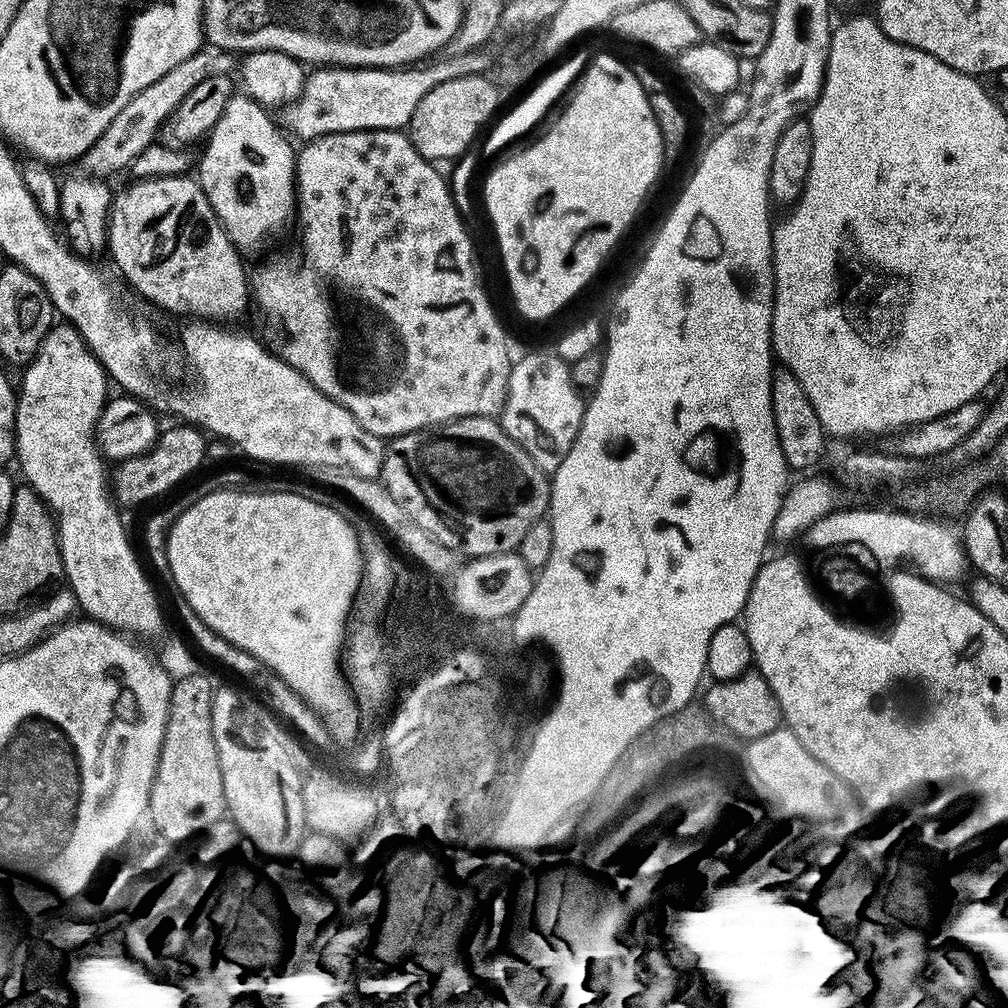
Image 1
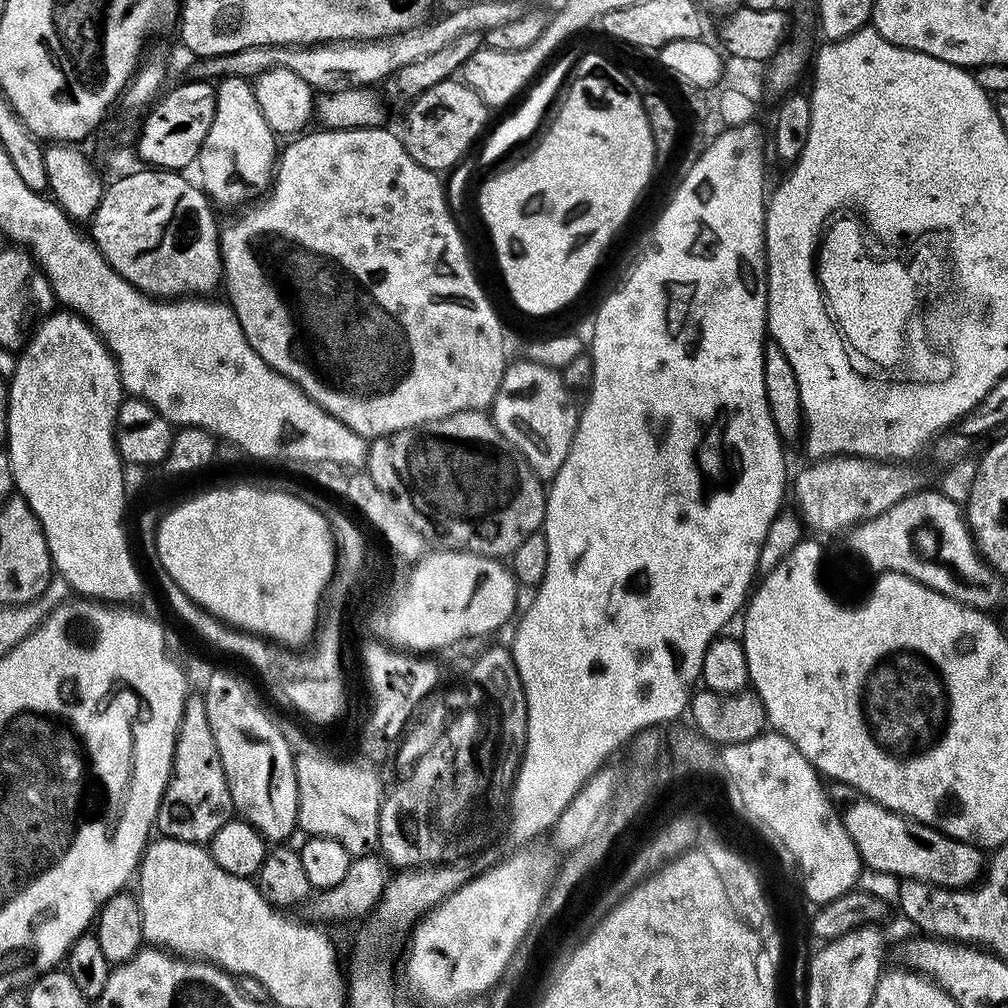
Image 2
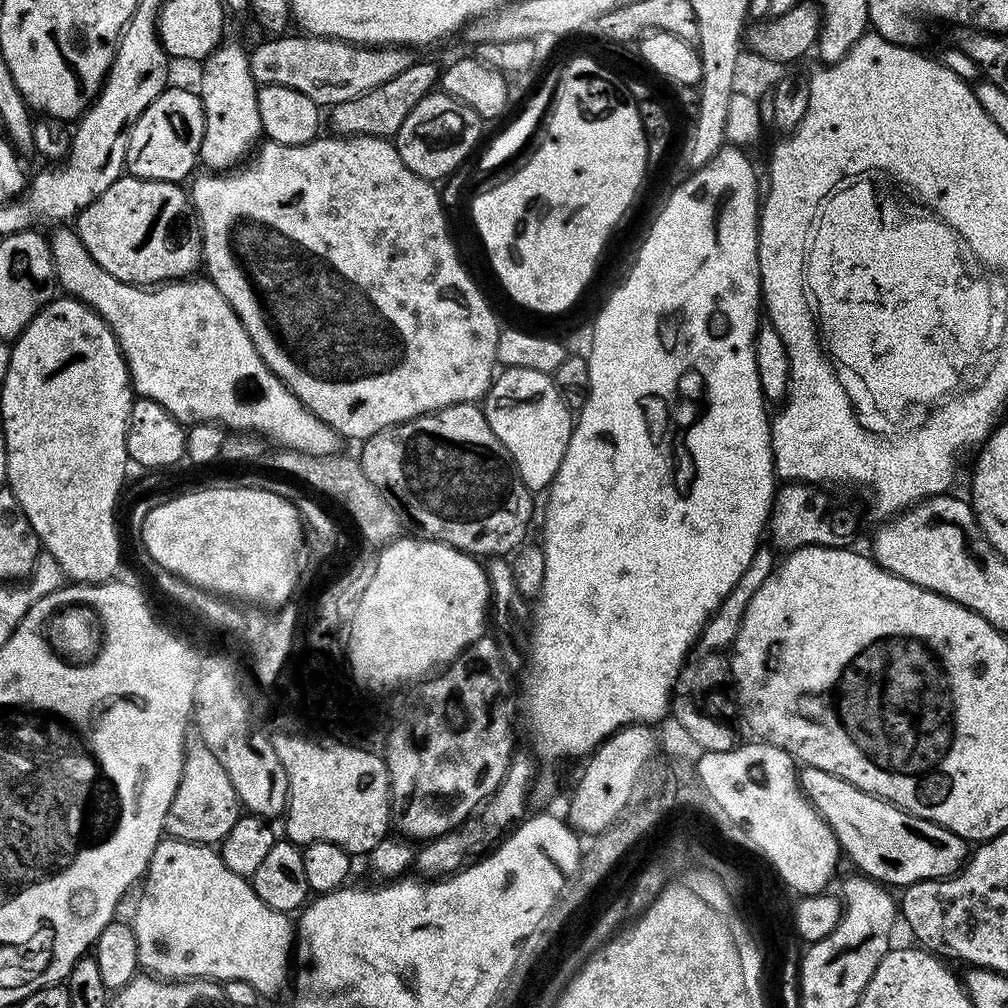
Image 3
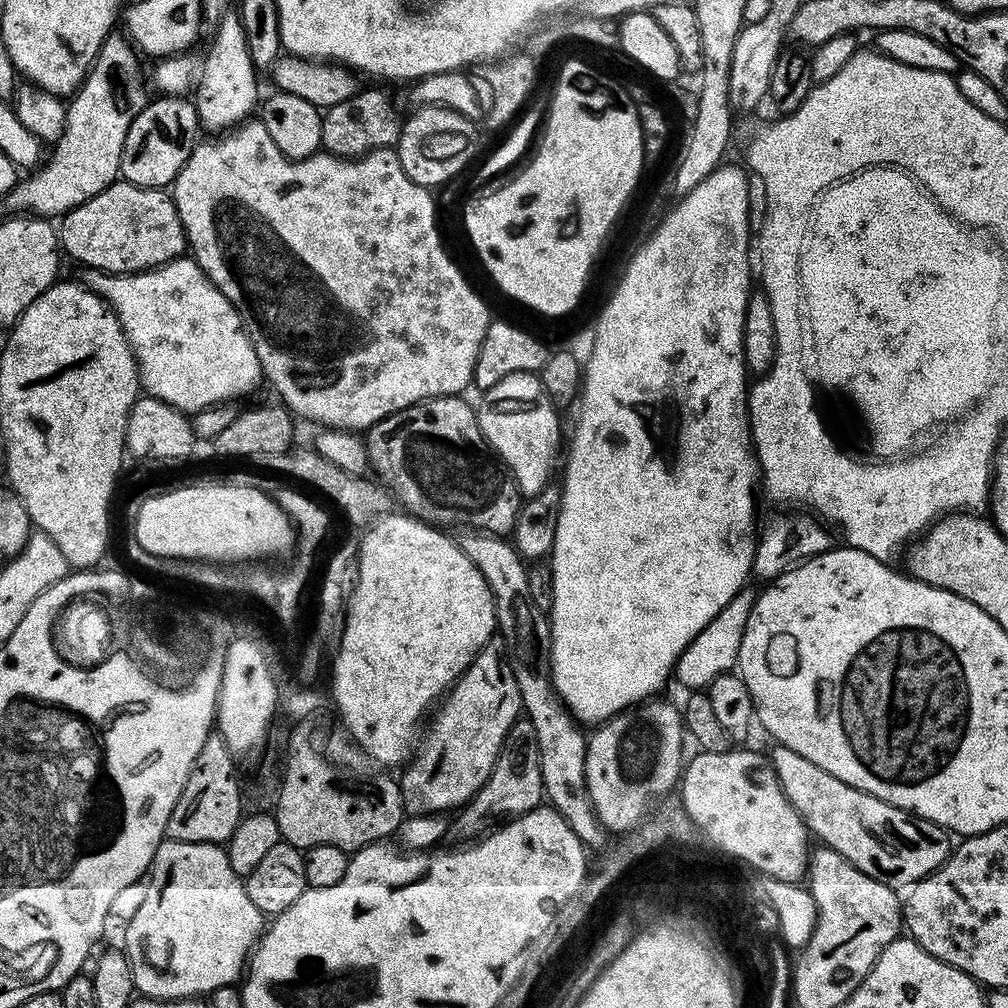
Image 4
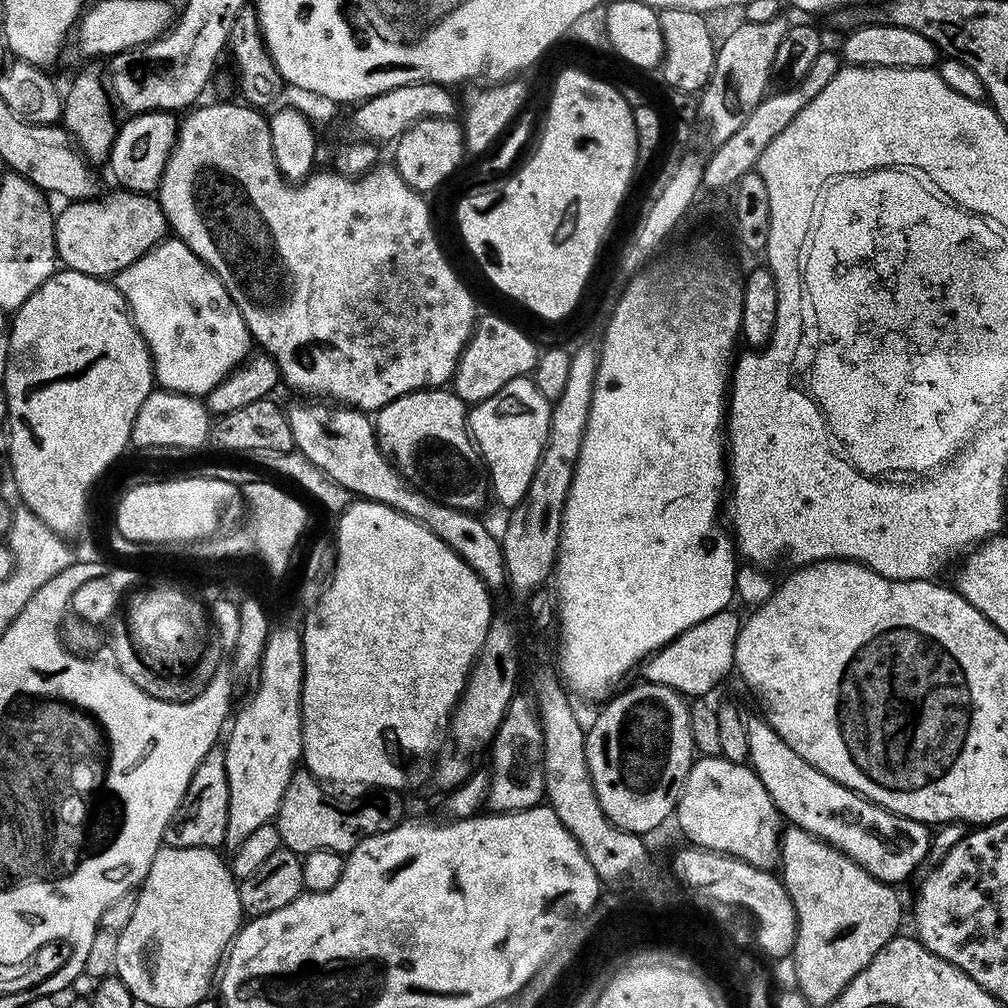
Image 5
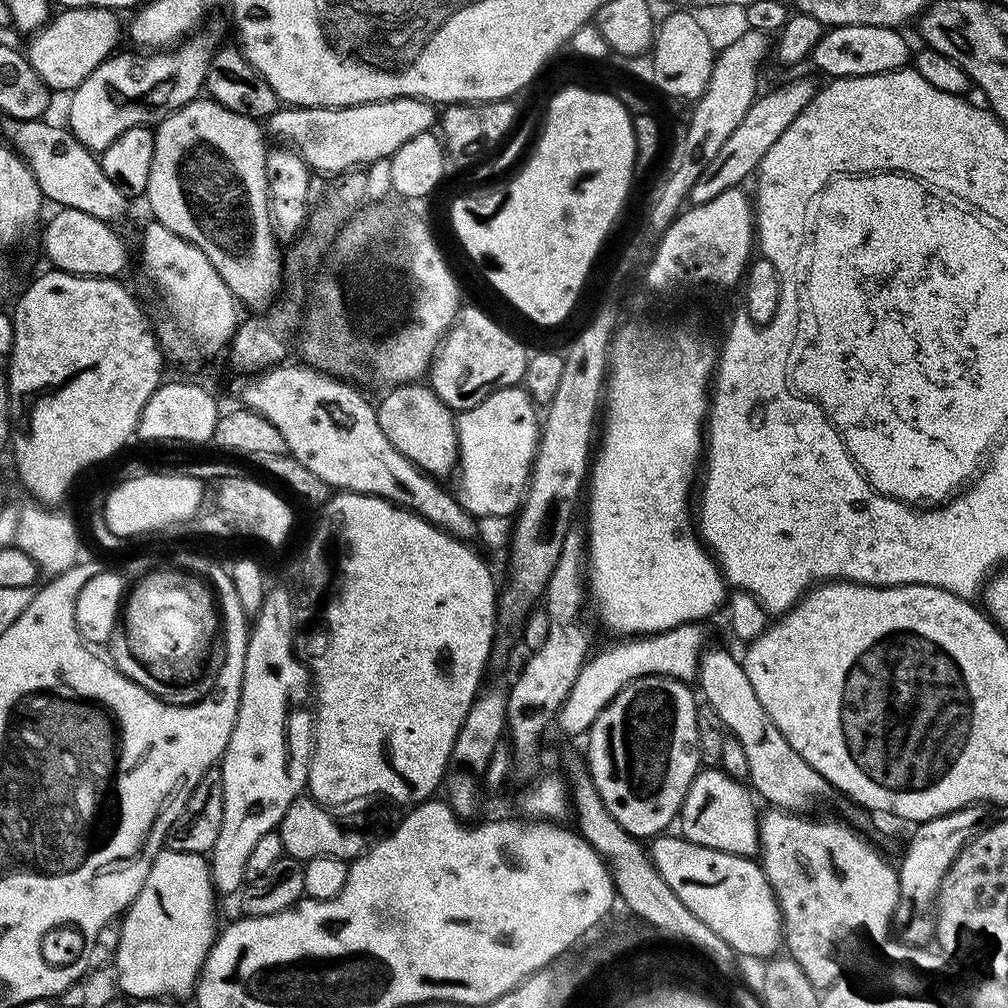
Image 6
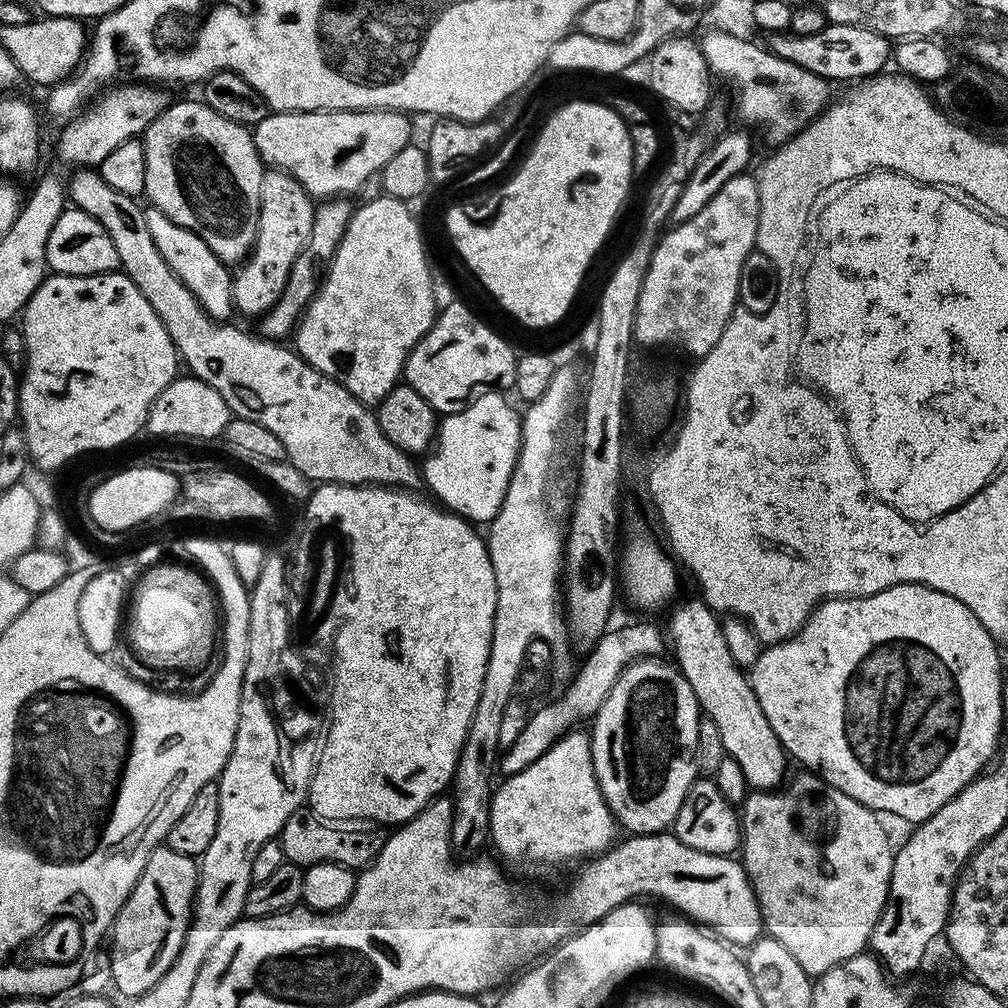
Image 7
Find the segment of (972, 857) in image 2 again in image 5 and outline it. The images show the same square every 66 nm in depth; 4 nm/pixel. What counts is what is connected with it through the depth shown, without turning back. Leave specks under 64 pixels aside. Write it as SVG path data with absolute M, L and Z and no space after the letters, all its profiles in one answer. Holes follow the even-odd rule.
M759 719L747 721L748 764L758 774L762 786L766 786L781 817L789 825L844 852L884 884L900 886L903 880L910 879L916 867L927 858L928 847L933 847L934 836L929 825L887 812L865 796L834 782L834 778L810 766L787 742L780 739L767 719Z

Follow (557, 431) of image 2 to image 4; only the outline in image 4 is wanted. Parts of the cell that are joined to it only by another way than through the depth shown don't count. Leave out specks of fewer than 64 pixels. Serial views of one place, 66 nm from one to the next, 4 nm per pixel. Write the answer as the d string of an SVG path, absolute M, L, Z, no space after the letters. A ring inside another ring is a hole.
M516 372L503 377L491 389L485 391L482 398L484 401L478 404L476 414L482 434L515 480L521 497L536 496L553 479L552 467L555 466L556 455L560 452L560 416L556 413L559 412L558 405L548 397L539 375L531 372Z

